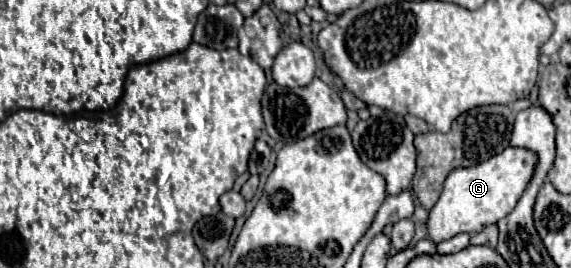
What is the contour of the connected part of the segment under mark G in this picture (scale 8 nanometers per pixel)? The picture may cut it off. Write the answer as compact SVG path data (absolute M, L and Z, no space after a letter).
M505 148L501 154L477 166L453 170L445 180L441 198L429 210L429 218L427 218L429 240L439 244L461 232L477 234L485 226L495 224L497 220L505 218L515 208L519 196L527 188L533 176L535 162L537 162L537 156L531 150Z

